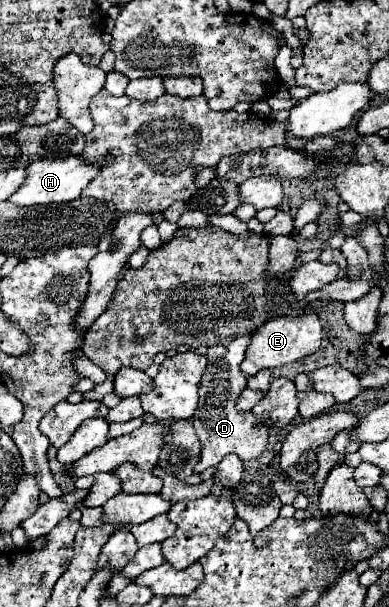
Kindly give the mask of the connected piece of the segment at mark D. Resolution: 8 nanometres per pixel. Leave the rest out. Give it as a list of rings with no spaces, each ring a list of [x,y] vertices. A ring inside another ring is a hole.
[[[243,335],[233,339],[229,345],[215,345],[209,347],[207,353],[207,369],[203,371],[201,377],[201,389],[199,389],[199,419],[193,419],[195,431],[201,441],[201,461],[195,465],[197,473],[203,473],[207,467],[217,465],[225,455],[235,453],[239,459],[249,461],[257,459],[268,443],[269,427],[259,425],[255,427],[255,417],[253,413],[241,415],[235,409],[235,403],[245,389],[245,375],[241,373],[239,365],[245,357],[245,349],[251,341],[251,335]]]

